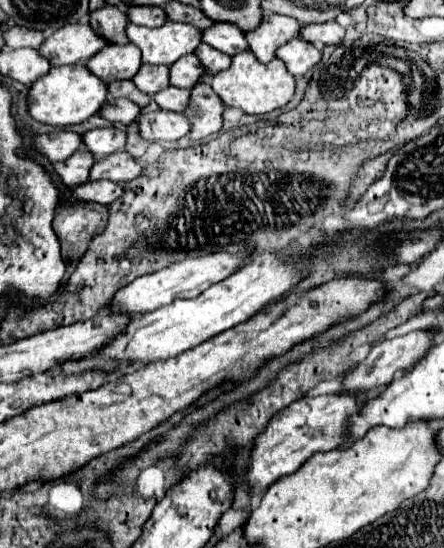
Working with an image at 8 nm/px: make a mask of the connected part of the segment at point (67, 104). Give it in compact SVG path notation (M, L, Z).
M65 65L65 67L51 67L47 75L37 79L29 91L29 111L33 119L53 125L65 127L83 123L89 117L97 115L101 107L107 103L107 83L93 75L85 65Z

